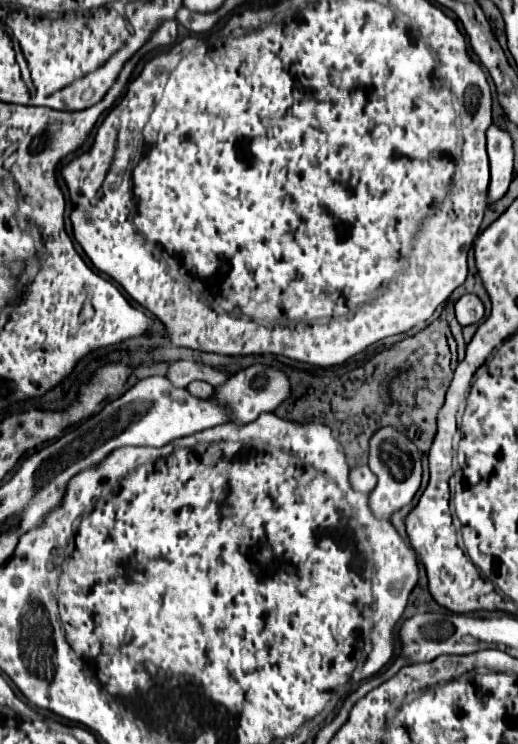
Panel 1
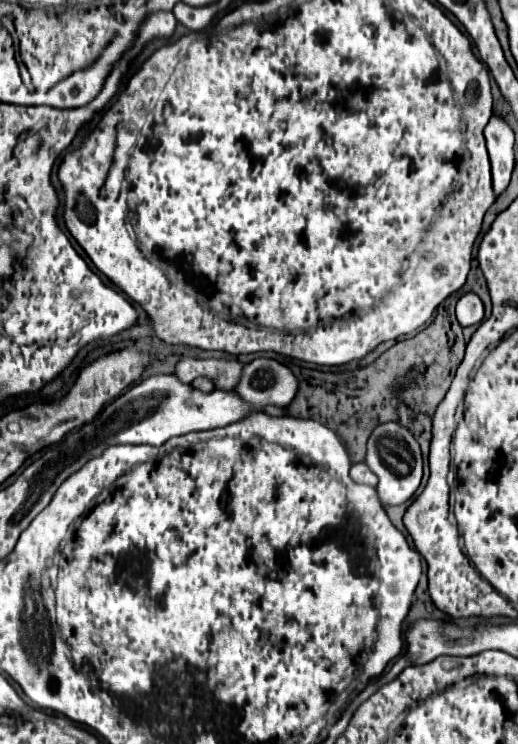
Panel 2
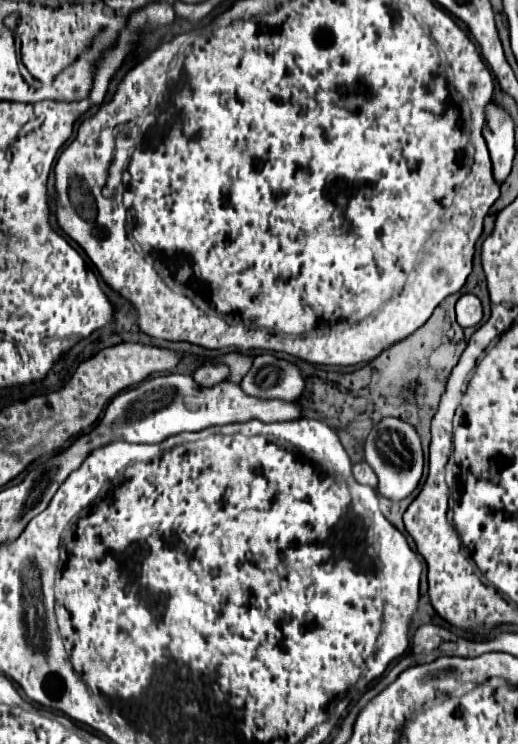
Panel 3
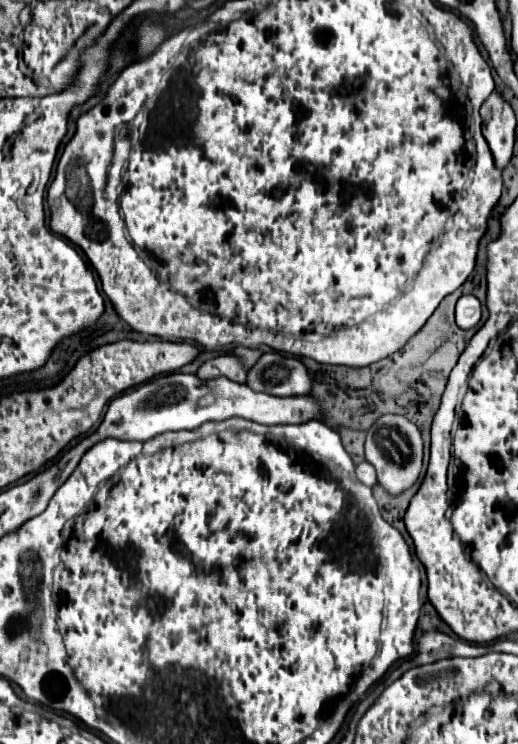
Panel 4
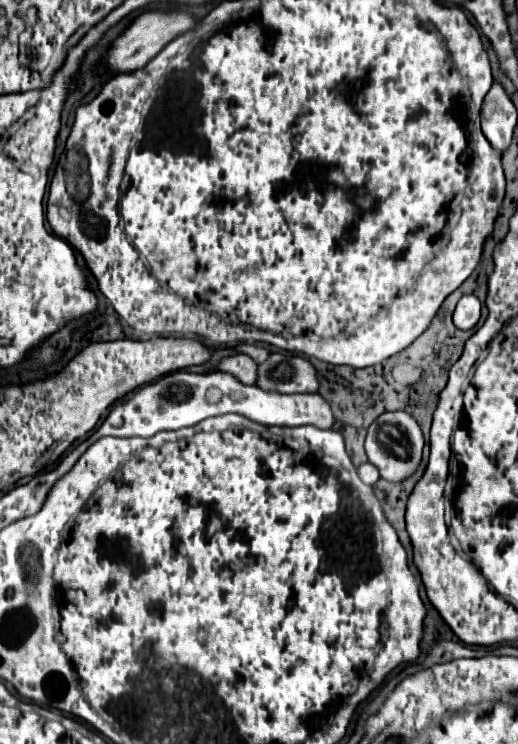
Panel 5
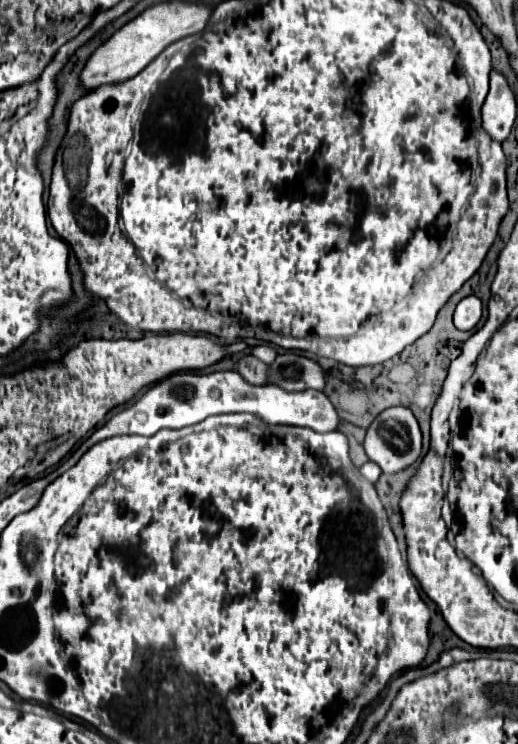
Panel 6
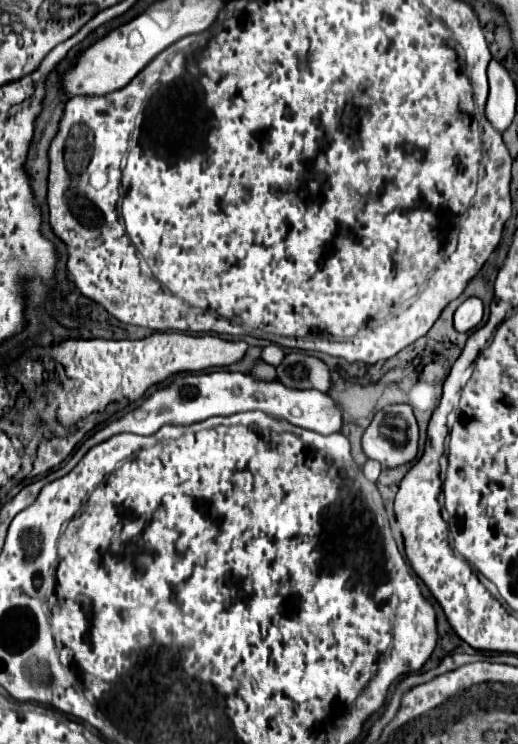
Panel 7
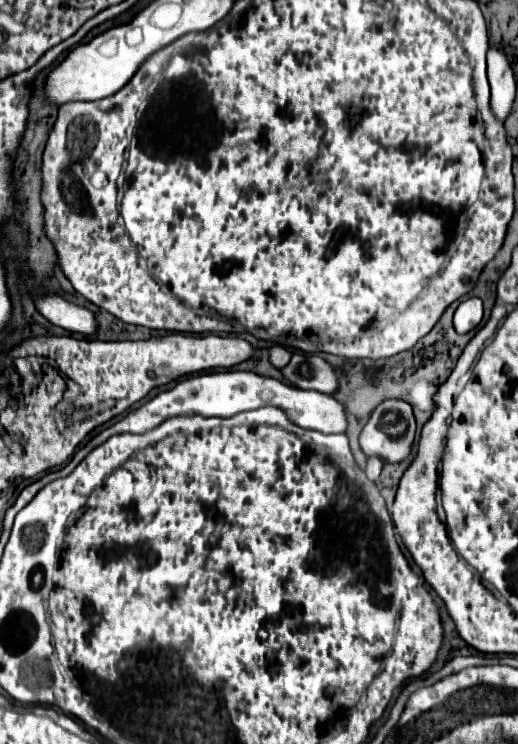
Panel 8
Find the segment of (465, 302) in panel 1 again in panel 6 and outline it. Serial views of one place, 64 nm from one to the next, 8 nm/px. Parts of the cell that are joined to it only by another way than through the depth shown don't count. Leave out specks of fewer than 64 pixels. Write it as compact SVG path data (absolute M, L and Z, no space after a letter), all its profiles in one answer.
M466 296L458 302L454 312L454 326L458 330L472 330L482 316L482 302L476 296Z

